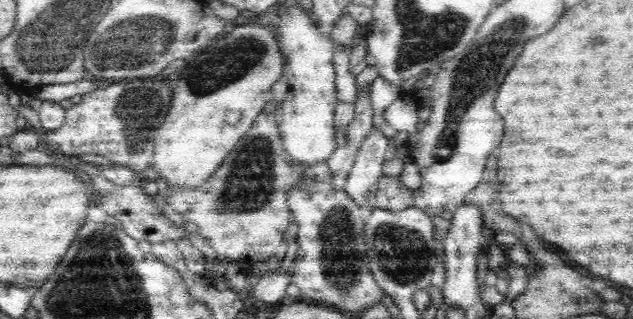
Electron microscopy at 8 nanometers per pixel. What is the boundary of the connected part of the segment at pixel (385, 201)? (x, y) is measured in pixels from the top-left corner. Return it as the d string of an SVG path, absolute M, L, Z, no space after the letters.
M381 176L376 183L376 207L391 214L414 208L414 194L398 178Z

